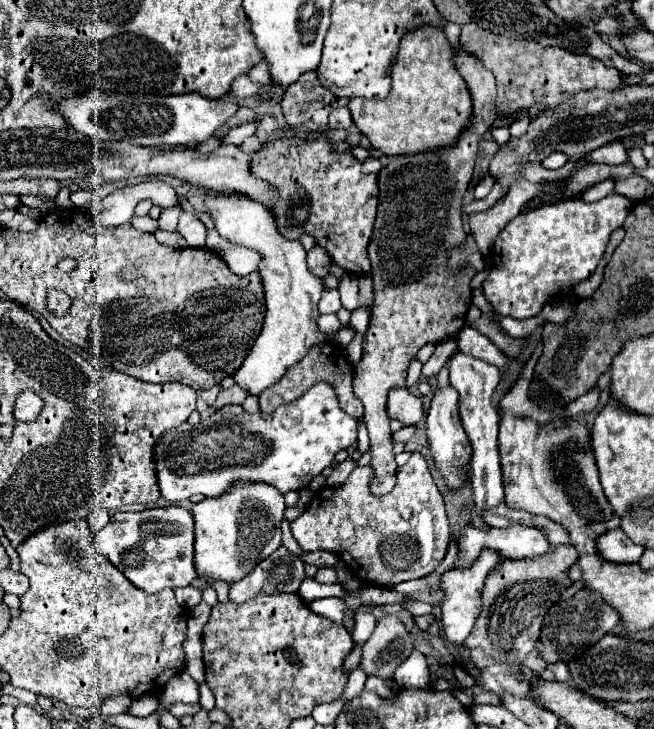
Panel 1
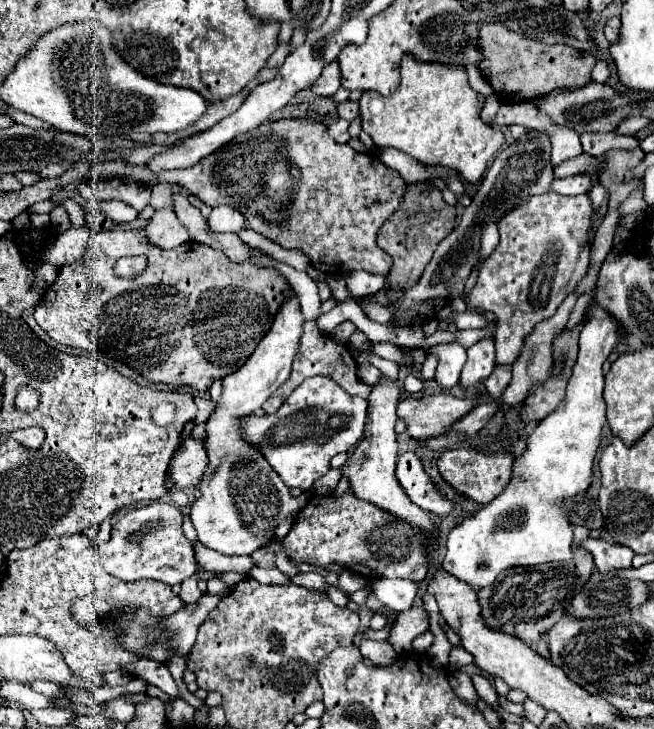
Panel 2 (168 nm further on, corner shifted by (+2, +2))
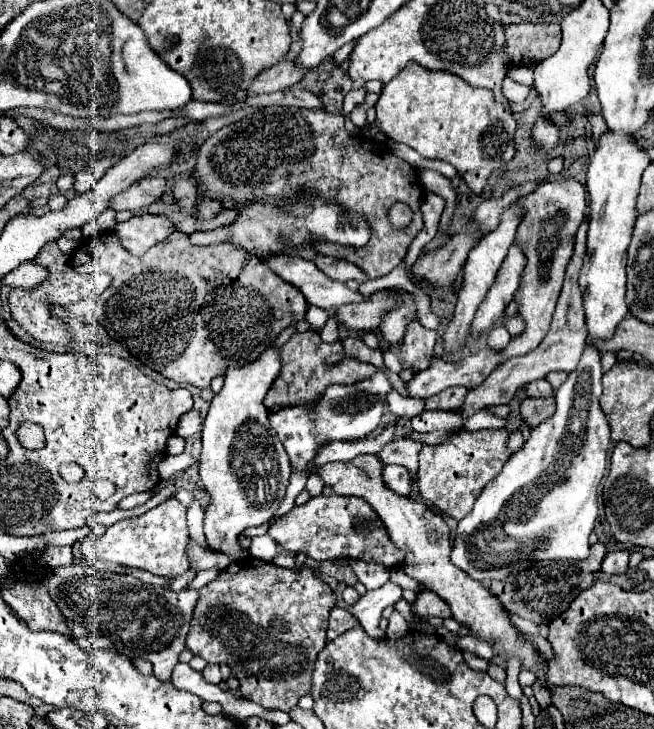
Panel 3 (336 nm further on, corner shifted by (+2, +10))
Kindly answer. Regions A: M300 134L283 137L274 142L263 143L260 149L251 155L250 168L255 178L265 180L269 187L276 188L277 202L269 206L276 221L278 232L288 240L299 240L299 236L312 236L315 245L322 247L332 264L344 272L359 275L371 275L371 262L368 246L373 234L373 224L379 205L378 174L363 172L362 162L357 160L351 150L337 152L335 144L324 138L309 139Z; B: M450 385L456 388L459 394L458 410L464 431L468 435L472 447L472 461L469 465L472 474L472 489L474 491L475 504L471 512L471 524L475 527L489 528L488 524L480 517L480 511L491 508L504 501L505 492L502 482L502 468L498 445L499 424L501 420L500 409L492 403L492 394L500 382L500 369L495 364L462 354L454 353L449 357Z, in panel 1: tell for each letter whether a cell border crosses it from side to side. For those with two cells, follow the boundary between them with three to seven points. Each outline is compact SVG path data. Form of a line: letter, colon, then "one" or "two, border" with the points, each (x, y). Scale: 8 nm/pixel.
A: one
B: one

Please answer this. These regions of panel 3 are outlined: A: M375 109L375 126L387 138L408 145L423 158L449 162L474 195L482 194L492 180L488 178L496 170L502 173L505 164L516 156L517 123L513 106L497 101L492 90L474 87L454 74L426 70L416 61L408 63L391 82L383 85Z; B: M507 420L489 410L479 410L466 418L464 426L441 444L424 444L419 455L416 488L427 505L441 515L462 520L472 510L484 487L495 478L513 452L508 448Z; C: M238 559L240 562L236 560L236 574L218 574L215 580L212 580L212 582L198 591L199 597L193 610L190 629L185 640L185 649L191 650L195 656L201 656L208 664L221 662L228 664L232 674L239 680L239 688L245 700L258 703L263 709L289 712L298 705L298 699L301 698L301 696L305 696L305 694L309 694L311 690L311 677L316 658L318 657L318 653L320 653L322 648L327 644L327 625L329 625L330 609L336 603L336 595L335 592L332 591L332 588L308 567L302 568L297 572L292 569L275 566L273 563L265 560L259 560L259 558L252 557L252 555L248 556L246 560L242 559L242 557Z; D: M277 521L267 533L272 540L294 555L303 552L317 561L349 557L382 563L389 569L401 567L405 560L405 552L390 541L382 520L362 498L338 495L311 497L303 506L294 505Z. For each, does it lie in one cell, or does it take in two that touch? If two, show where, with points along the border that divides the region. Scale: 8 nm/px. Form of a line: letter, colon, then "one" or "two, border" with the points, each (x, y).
A: one
B: two, border (463, 426), (465, 429), (470, 430), (482, 428), (503, 429)
C: one
D: one

